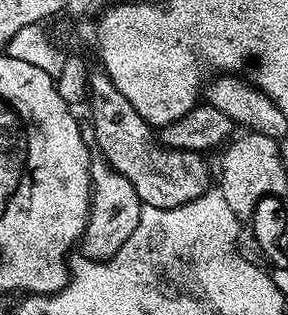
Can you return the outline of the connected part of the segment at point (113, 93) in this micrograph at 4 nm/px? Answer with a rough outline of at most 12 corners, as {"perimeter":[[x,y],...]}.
{"perimeter":[[104,70],[88,74],[91,139],[144,206],[210,188],[205,157],[155,142]]}

